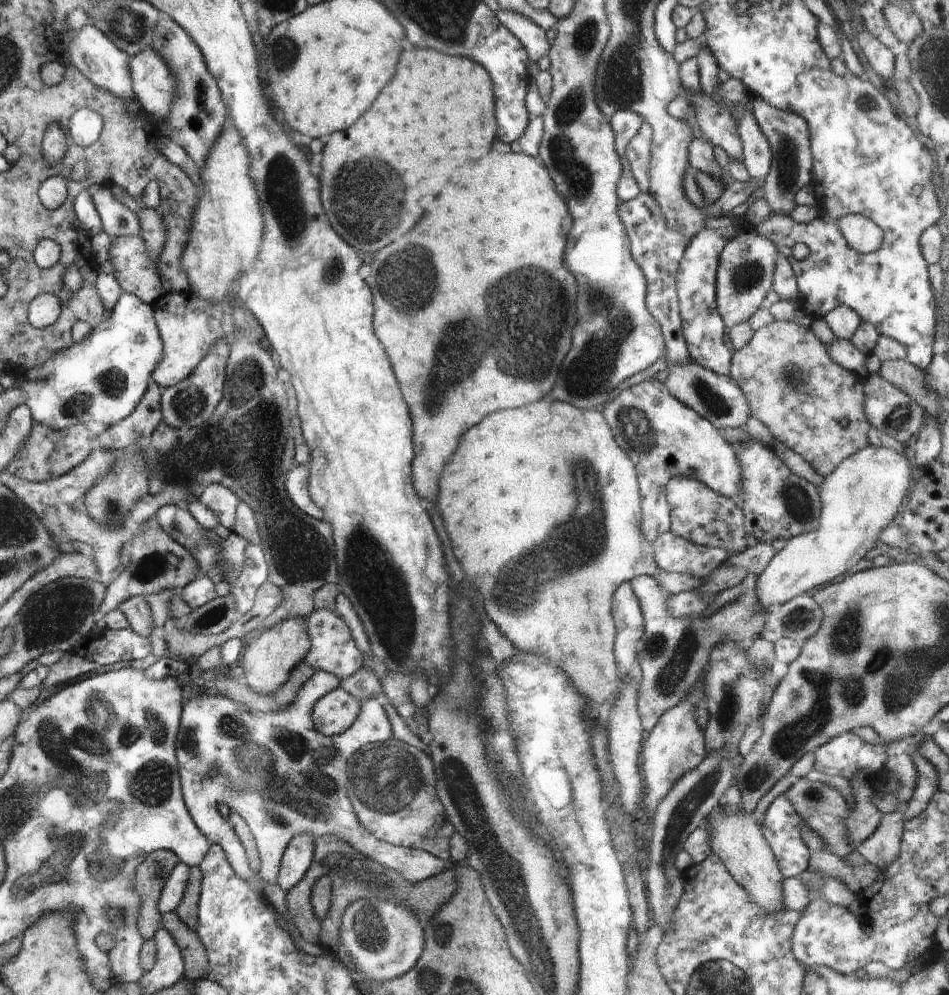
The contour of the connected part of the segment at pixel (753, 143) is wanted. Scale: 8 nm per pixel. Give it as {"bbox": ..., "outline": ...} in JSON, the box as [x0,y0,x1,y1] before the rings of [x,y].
{"bbox":[735,105,772,181],"outline":[[[735,105],[738,116],[738,135],[742,142],[742,163],[749,176],[762,181],[770,173],[772,154],[766,136],[760,131],[749,109]]]}

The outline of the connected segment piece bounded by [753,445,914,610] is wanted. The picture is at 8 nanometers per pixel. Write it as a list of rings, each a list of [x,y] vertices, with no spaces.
[[[867,445],[842,460],[833,472],[823,478],[822,484],[817,488],[822,504],[816,520],[818,526],[812,532],[790,538],[786,542],[786,546],[777,552],[768,567],[758,576],[753,596],[762,602],[764,608],[772,610],[796,596],[810,593],[816,586],[832,582],[842,574],[847,575],[848,570],[868,554],[872,554],[872,550],[879,545],[879,535],[893,522],[912,488],[913,467],[905,453],[884,446]]]

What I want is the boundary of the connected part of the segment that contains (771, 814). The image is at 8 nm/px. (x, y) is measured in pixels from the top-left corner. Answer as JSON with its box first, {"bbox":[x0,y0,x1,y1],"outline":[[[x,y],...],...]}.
{"bbox":[761,794,812,879],"outline":[[[785,794],[770,802],[764,816],[764,822],[762,822],[761,832],[766,843],[770,846],[776,862],[778,862],[778,867],[784,879],[803,876],[809,869],[808,864],[812,851],[805,846],[802,840],[801,830],[804,824],[804,820],[796,813],[794,806],[788,801]]]}

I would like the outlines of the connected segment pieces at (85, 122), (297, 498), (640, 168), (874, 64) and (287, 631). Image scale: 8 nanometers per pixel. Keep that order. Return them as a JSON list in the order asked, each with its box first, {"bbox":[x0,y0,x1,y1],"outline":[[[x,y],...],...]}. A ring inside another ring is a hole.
[{"bbox":[66,106,103,148],"outline":[[[77,106],[77,111],[66,129],[77,146],[87,148],[99,140],[103,132],[103,119],[94,110]]]},{"bbox":[286,465,326,521],"outline":[[[295,465],[286,476],[286,492],[292,503],[304,512],[304,514],[313,517],[314,519],[323,521],[326,519],[324,510],[318,508],[314,504],[314,500],[310,497],[310,490],[308,489],[309,469],[307,466]]]},{"bbox":[626,121,653,191],"outline":[[[644,121],[638,134],[626,146],[626,158],[630,162],[630,171],[638,184],[639,191],[650,190],[650,144],[653,131],[650,124]]]},{"bbox":[854,28,894,80],"outline":[[[866,28],[859,30],[854,38],[856,38],[862,54],[864,54],[874,72],[878,76],[882,76],[884,80],[892,79],[892,72],[894,72],[894,54],[892,50],[881,44],[878,38]]]},{"bbox":[242,616,311,694],"outline":[[[290,616],[286,620],[280,620],[272,624],[264,634],[258,636],[254,642],[244,647],[242,654],[242,681],[254,690],[256,694],[274,694],[289,678],[290,672],[305,661],[305,657],[311,650],[310,638],[306,634],[304,618]]]}]

